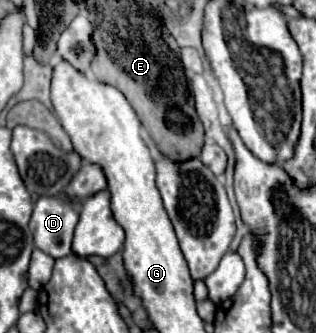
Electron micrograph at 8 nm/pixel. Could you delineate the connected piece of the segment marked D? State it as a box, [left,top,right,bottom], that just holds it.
[30,193,78,259]

